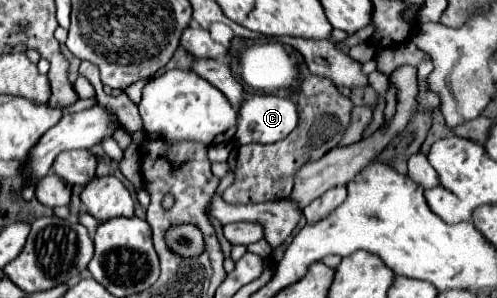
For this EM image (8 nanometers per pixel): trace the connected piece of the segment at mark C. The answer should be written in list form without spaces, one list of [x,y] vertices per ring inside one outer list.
[[[273,94],[247,96],[239,108],[237,134],[239,144],[273,144],[289,136],[299,124],[297,104]]]

